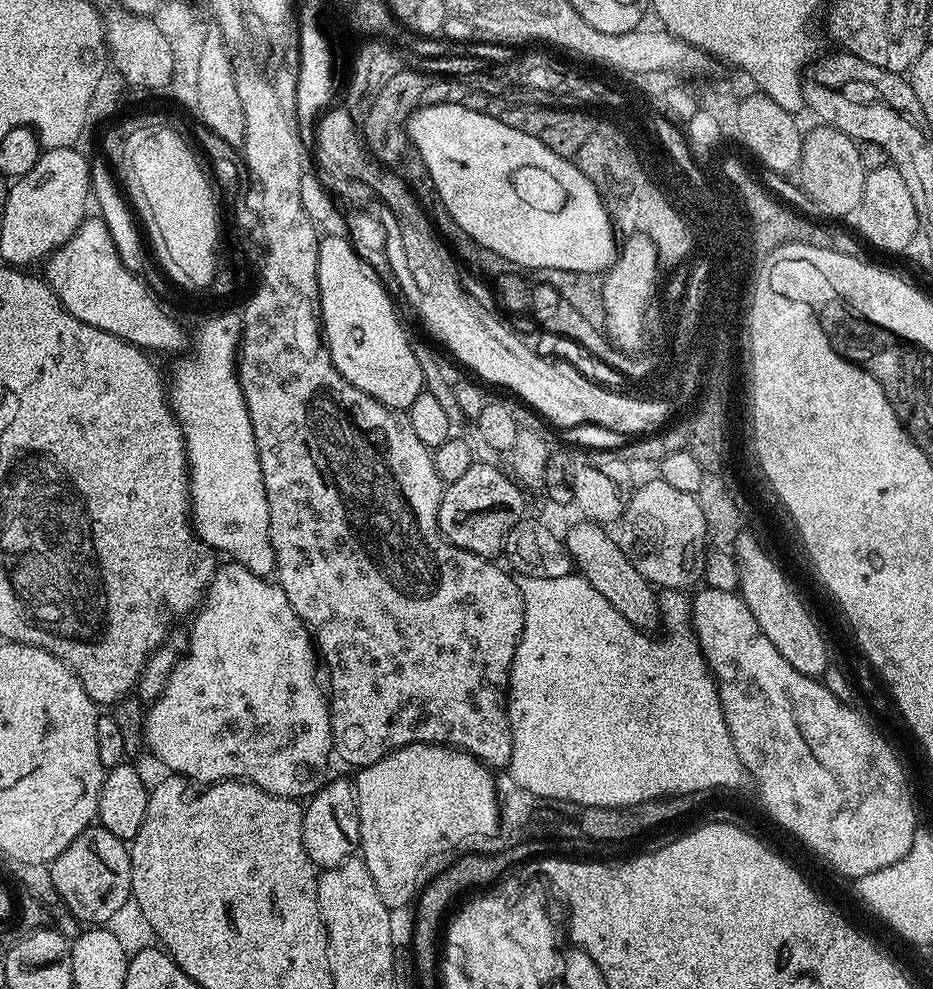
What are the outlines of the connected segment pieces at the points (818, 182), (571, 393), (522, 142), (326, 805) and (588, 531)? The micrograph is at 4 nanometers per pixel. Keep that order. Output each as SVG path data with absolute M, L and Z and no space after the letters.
M817 126L807 129L804 148L804 184L809 205L824 216L848 216L862 202L866 175L860 157L860 144L836 128Z
M426 222L408 224L406 236L412 236L412 240L401 244L406 248L406 256L396 256L391 251L386 256L405 298L416 307L417 314L424 319L433 338L445 344L449 354L457 356L470 371L477 372L481 381L489 380L500 388L509 388L528 403L526 405L531 411L539 413L557 429L597 424L612 432L642 436L661 429L671 419L660 398L652 404L646 400L627 400L622 393L611 392L595 384L590 377L583 376L574 365L564 360L547 360L544 354L528 356L528 351L524 352L524 349L529 345L520 348L521 337L515 331L500 332L501 317L491 316L460 285L460 276L456 273L457 261L435 225L426 226Z
M453 102L427 104L407 117L408 136L425 168L431 168L428 176L435 195L440 195L439 203L474 242L486 246L501 261L509 260L512 263L509 265L520 270L553 267L600 274L613 263L618 252L617 233L608 207L590 178L572 160L566 157L556 160L556 156L552 156L548 148L536 144L536 140L528 140L528 136L520 136L520 132L512 132L512 128L488 120L488 116L461 111Z
M329 779L320 791L303 805L302 842L312 863L321 869L332 868L335 864L341 864L343 860L353 859L360 847L360 819L353 785L349 781L347 784L344 780L331 780Z
M580 518L580 521L569 530L568 536L566 535L566 543L575 571L584 579L589 580L594 586L594 590L598 590L598 594L602 594L602 598L606 598L606 602L610 602L610 606L614 606L614 610L618 610L618 614L622 614L622 618L626 618L626 622L630 622L641 630L652 630L652 627L655 624L659 625L662 620L657 593L654 591L653 585L649 584L646 578L642 578L642 574L638 574L638 570L634 570L634 562L630 562L630 558L626 558L626 554L620 548L619 539L613 533L611 536L608 531L607 527L587 518Z

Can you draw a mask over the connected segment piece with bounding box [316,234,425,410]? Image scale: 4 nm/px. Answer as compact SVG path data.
M344 234L330 235L325 235L318 246L316 281L320 295L318 319L332 365L350 386L358 386L387 408L407 410L410 402L425 391L412 340L404 333L380 276L368 273L359 264L362 256L353 241Z

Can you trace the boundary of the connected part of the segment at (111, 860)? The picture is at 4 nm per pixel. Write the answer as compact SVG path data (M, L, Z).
M91 826L80 834L51 862L50 871L56 893L66 902L67 915L84 926L104 926L108 919L132 899L132 854L129 845L114 838L110 830Z

